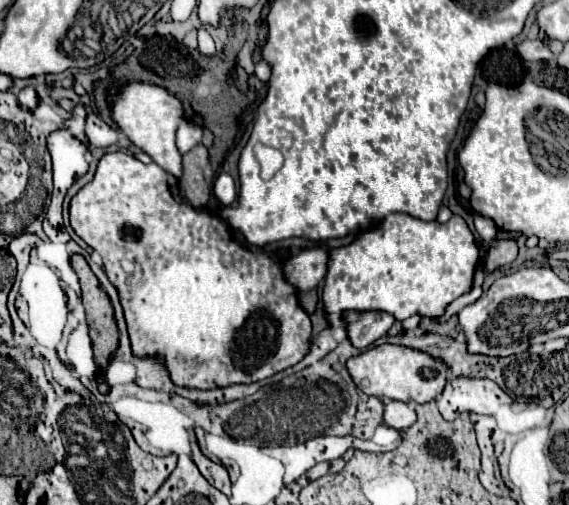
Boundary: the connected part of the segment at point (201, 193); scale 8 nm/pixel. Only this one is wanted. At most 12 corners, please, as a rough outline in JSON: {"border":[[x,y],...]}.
{"border":[[197,144],[183,154],[181,196],[191,206],[211,198],[203,170],[207,148]]}

